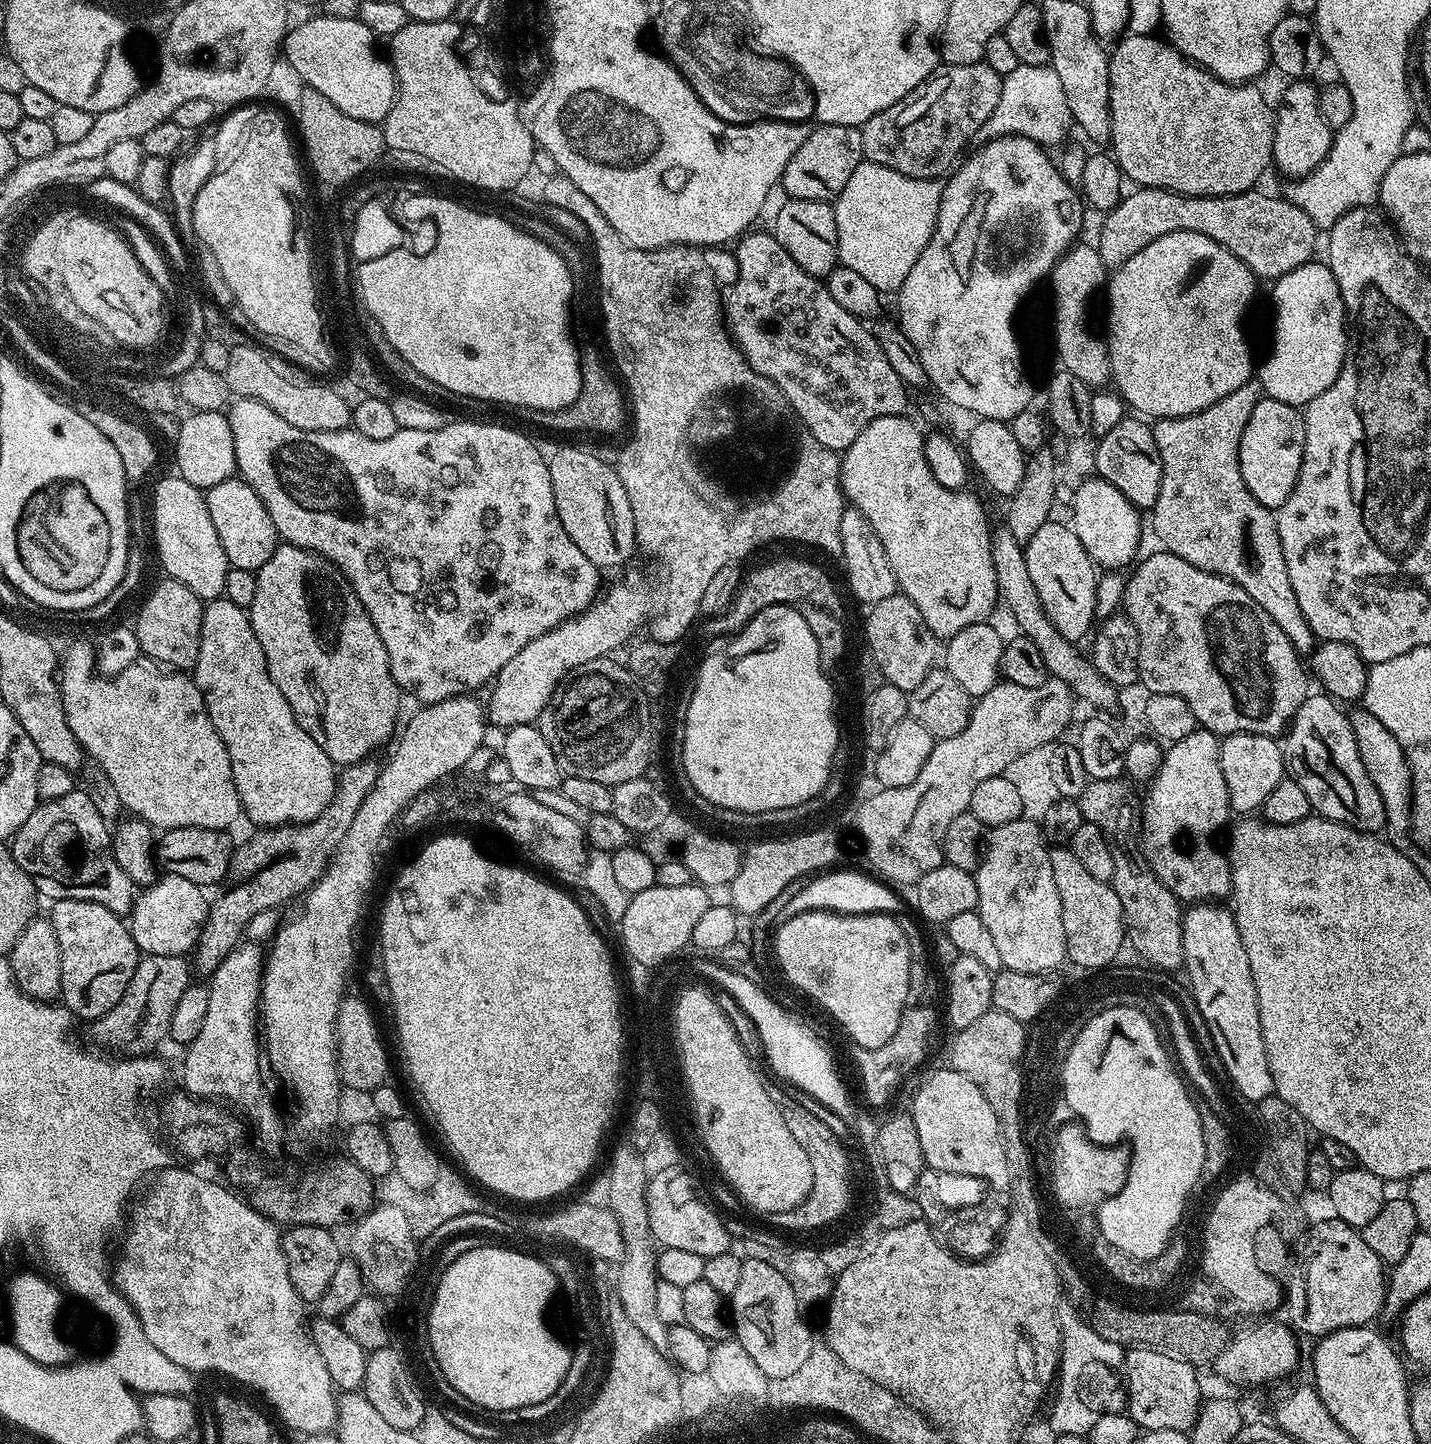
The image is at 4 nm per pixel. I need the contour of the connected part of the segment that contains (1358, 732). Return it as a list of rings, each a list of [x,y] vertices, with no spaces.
[[[1357,710],[1356,713],[1351,713],[1348,721],[1354,730],[1354,742],[1358,742],[1362,766],[1366,766],[1366,774],[1370,774],[1370,782],[1374,782],[1382,798],[1384,823],[1390,842],[1395,848],[1407,849],[1410,844],[1408,835],[1412,827],[1412,779],[1405,745],[1400,744],[1398,738],[1394,738],[1394,734],[1390,734],[1390,730],[1382,726],[1382,722],[1378,722],[1366,711]]]

